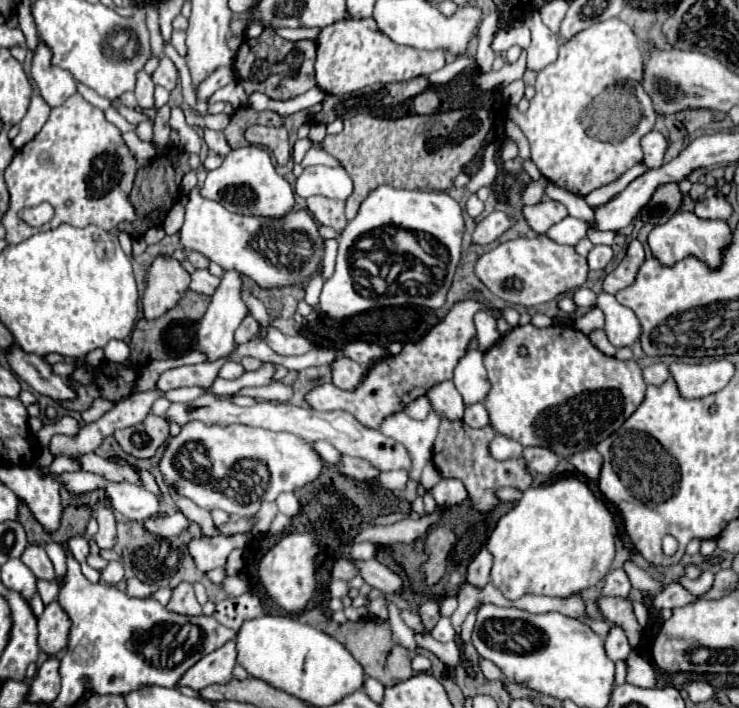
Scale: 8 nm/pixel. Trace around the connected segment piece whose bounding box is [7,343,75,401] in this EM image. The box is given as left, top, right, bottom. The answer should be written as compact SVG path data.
M17 343L7 351L7 359L11 369L29 383L37 393L47 395L55 401L67 401L75 397L75 391L65 383L63 377L55 375L51 365L45 363L43 357L25 353Z

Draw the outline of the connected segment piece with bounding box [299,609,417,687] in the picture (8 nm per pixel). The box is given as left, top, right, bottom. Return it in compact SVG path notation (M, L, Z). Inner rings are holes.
M317 609L315 611L303 611L299 615L301 623L309 623L313 627L321 627L321 631L325 631L327 635L335 637L341 645L347 647L347 651L355 657L355 661L363 667L363 671L375 679L379 679L385 687L391 687L395 683L401 683L409 677L413 677L413 669L411 669L411 659L417 655L417 651L407 651L403 647L399 647L393 639L391 639L391 629L387 621L371 621L371 619L359 619L359 621L347 621L343 625L335 623L333 619L327 619L325 615L319 615Z

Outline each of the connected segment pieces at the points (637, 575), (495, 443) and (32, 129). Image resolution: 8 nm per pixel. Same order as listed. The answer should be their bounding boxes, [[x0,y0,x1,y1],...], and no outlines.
[[623,563,663,595],[489,435,523,461],[13,95,51,149]]

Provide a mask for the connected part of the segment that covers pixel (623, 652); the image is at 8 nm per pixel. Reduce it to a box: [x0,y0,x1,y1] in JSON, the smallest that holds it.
[605,625,633,661]

